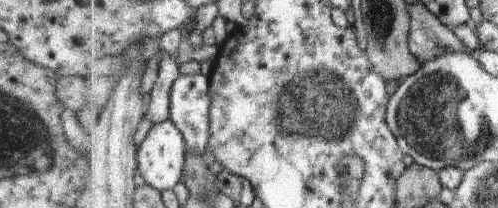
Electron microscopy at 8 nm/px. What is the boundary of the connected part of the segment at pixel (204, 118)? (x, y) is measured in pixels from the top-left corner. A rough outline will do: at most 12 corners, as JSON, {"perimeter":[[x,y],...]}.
{"perimeter":[[211,78],[177,79],[171,119],[188,153],[211,141]]}

